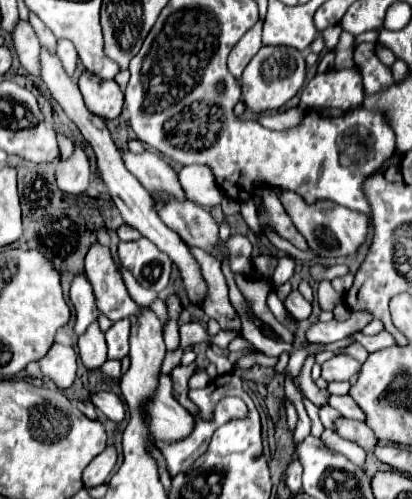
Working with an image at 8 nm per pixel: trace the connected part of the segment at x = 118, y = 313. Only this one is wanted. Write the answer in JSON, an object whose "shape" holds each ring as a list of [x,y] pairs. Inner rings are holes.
{"shape":[[[93,242],[85,256],[85,274],[93,286],[97,308],[109,320],[117,322],[123,318],[139,316],[141,308],[131,300],[125,282],[111,258],[109,246]]]}

